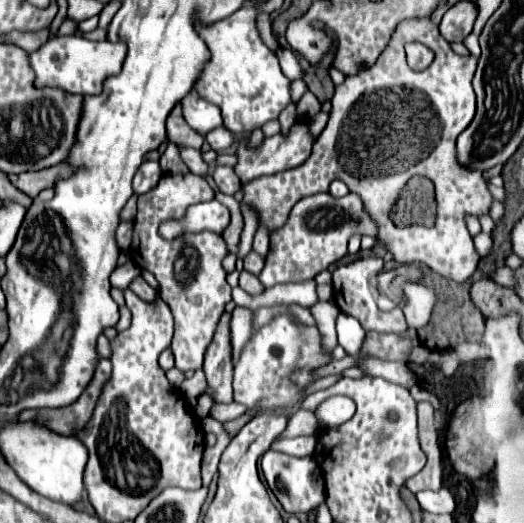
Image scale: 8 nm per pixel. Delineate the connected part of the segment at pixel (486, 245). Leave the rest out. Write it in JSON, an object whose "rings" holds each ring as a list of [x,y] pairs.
{"rings":[[[481,231],[473,238],[475,248],[481,257],[485,257],[491,251],[493,246],[492,237]]]}

